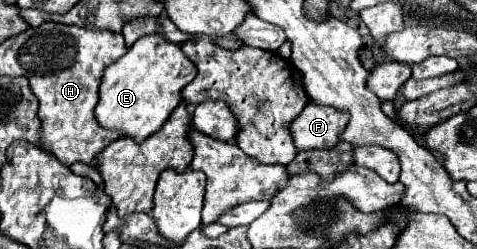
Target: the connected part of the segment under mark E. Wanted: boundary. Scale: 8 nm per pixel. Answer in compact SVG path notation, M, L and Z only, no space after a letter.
M145 35L105 69L99 87L99 103L95 107L95 119L101 127L119 131L133 137L137 143L155 133L181 103L179 91L195 79L195 65L183 55L179 45L165 41L159 35Z

